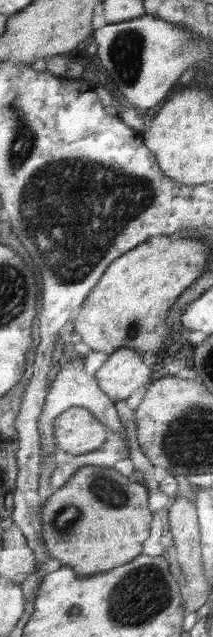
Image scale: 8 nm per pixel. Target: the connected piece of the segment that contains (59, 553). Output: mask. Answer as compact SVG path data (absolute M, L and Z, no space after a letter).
M83 466L61 490L45 500L42 524L49 556L61 558L61 564L72 566L81 578L129 564L143 552L143 544L151 536L154 515L150 509L150 491L137 477L123 476L114 467Z

